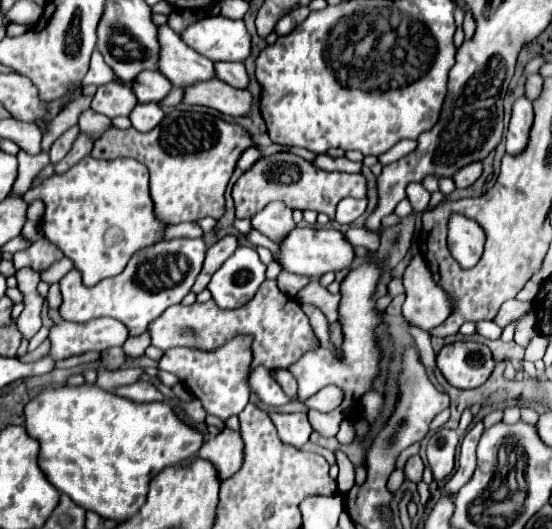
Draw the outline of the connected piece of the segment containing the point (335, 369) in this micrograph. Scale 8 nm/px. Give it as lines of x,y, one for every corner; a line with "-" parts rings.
363,265
359,269
351,269
349,275
345,277
345,281
341,283
341,305
339,305
339,323
343,327
343,335
345,341
341,345
343,349
343,361
339,361
331,351
319,349
319,351
311,351
305,353
289,371
295,375
297,383
299,383
299,399
307,399
309,395
315,395
319,389
323,389
325,385
337,385
345,391
345,401
339,409
331,411
331,413
319,413
319,411
309,411
309,421
313,425
315,431
319,431
325,437
331,437
339,431
339,423
345,417
351,417
353,413
357,413
359,409
359,399
365,391
371,389
371,381
377,373
377,359
379,359
379,351
375,347
375,339
373,339
373,329
379,325
379,315
375,311
375,301
373,291
379,279
379,265

